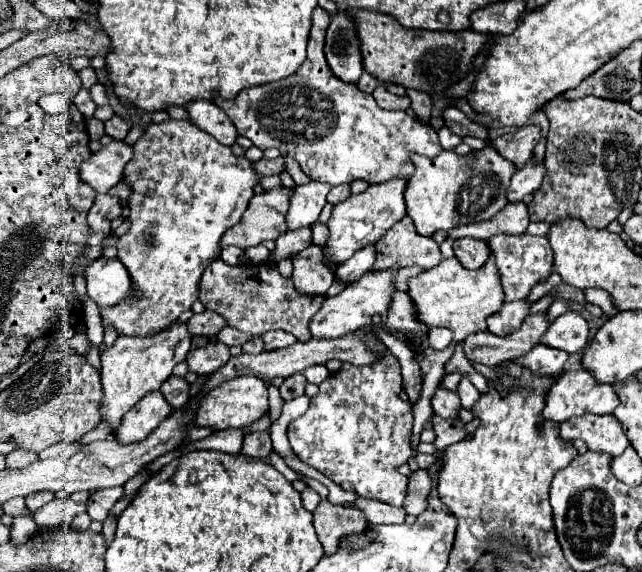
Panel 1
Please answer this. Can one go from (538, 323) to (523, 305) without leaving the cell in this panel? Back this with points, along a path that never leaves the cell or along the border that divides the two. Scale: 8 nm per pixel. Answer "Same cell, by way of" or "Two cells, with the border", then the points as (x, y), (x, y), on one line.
Two cells, with the border (487, 329), (496, 336), (509, 336), (518, 328), (521, 328), (524, 320), (529, 316)

